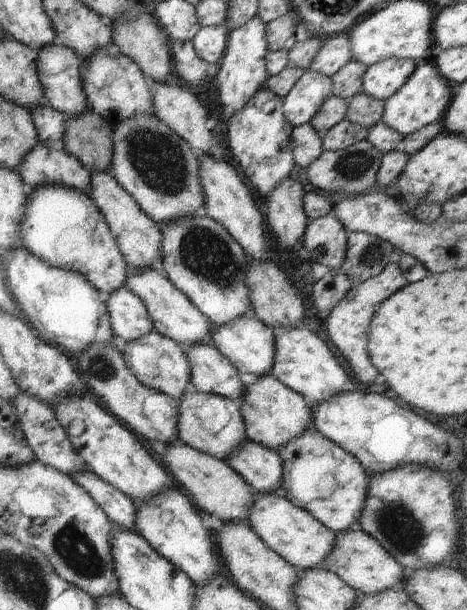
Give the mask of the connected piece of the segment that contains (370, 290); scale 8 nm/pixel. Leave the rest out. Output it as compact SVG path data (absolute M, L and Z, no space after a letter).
M390 262L378 275L363 281L350 291L347 291L327 317L327 336L338 347L338 351L346 357L346 361L350 363L350 369L354 371L354 376L362 383L368 383L368 385L374 383L379 374L376 366L371 362L367 350L370 322L375 314L376 306L387 300L390 295L402 289L406 284L408 284L408 281L404 279L399 265Z

